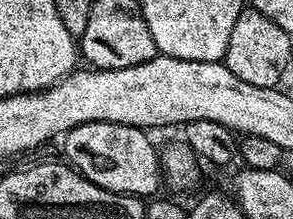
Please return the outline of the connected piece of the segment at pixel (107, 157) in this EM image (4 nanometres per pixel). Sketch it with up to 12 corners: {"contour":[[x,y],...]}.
{"contour":[[94,121],[66,134],[72,169],[110,193],[160,192],[144,130]]}

